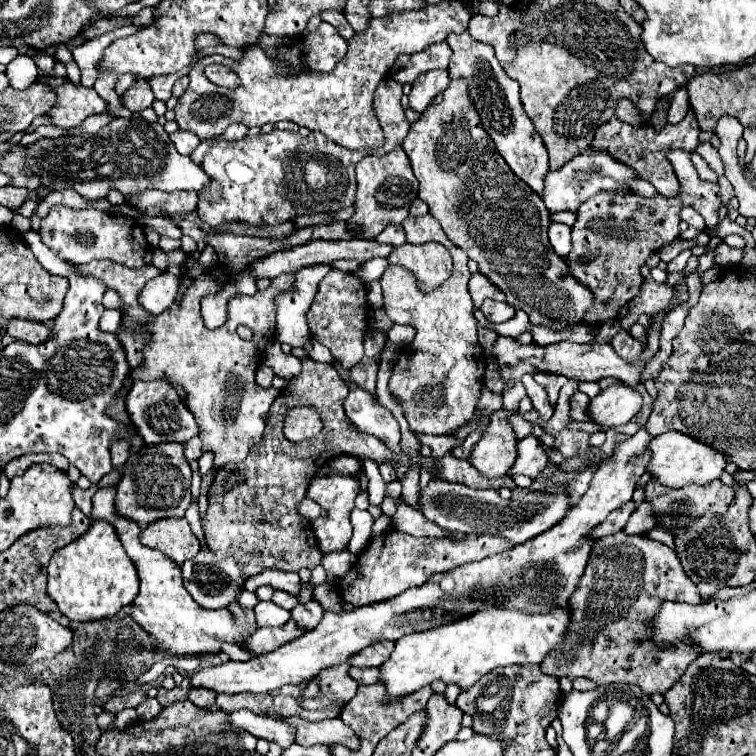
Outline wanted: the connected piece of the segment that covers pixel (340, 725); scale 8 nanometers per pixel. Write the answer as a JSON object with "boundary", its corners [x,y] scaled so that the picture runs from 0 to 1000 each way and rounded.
{"boundary":[[[397,947],[376,950],[381,960],[392,966],[392,979],[399,987],[413,984],[455,984],[460,989],[474,989],[474,976],[450,950],[439,952],[423,952],[423,955],[407,955]]]}

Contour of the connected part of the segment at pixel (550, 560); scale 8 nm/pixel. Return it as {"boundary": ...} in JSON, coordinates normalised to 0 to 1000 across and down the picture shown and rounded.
{"boundary":[[[847,563],[839,577],[820,585],[812,593],[812,598],[799,606],[799,611],[794,614],[794,619],[788,622],[780,638],[778,651],[765,661],[765,667],[759,667],[757,677],[751,677],[751,683],[741,688],[735,698],[717,704],[714,709],[698,714],[696,720],[688,720],[664,733],[653,733],[632,743],[619,743],[593,757],[582,757],[571,762],[563,772],[542,778],[516,794],[476,802],[455,812],[431,810],[421,831],[415,831],[397,847],[386,847],[370,854],[368,860],[360,860],[328,876],[302,873],[291,881],[267,884],[251,894],[251,905],[259,910],[278,910],[283,915],[299,915],[299,918],[315,918],[315,915],[352,918],[352,915],[362,915],[373,910],[376,905],[397,905],[418,894],[429,884],[452,878],[460,868],[474,865],[489,852],[497,852],[505,847],[524,849],[526,844],[537,839],[582,828],[587,823],[587,815],[593,815],[593,810],[585,810],[585,807],[595,786],[606,786],[616,780],[651,786],[653,796],[667,799],[669,804],[693,804],[696,810],[720,810],[725,799],[749,799],[757,783],[762,780],[762,772],[775,751],[775,743],[786,720],[786,714],[778,712],[778,704],[788,693],[802,688],[802,683],[810,675],[836,661],[839,643],[847,635],[847,630],[854,624],[857,611],[862,606],[862,598],[857,595],[857,587],[862,585],[862,579],[865,577],[854,571],[852,563]]]}

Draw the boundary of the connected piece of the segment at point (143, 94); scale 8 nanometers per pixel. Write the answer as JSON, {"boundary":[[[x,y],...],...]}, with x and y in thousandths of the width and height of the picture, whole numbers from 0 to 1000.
{"boundary":[[[180,106],[167,122],[164,122],[164,140],[175,148],[188,148],[190,143],[198,143],[204,138],[204,122],[193,106]]]}

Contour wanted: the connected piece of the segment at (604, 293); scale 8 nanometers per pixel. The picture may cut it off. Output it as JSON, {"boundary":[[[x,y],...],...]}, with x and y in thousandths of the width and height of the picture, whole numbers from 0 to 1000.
{"boundary":[[[889,198],[884,201],[884,209],[894,209],[894,230],[902,230],[902,249],[897,259],[868,259],[865,265],[854,265],[847,257],[794,257],[767,272],[765,291],[757,299],[757,333],[749,339],[749,349],[751,360],[786,389],[786,399],[772,418],[775,431],[791,431],[802,423],[812,423],[820,415],[820,407],[847,386],[852,373],[847,354],[854,349],[854,341],[898,313],[899,275],[915,272],[921,280],[934,283],[937,302],[950,296],[950,275],[955,270],[950,243],[934,241],[923,233],[910,201]]]}

